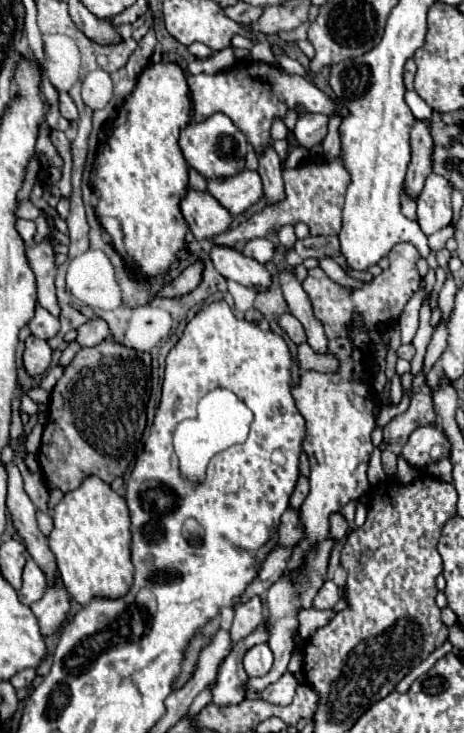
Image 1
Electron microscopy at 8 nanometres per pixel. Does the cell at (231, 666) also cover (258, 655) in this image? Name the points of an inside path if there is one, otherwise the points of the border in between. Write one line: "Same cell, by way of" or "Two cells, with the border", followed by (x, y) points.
Two cells, with the border (249, 676), (246, 673), (246, 671), (244, 671), (243, 668), (244, 655), (252, 647), (254, 647), (254, 645), (267, 643)

